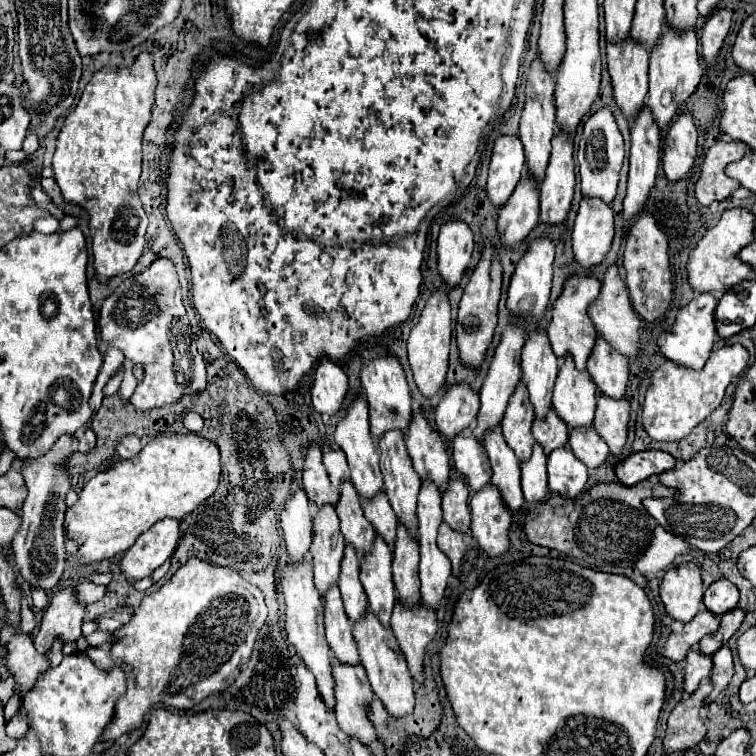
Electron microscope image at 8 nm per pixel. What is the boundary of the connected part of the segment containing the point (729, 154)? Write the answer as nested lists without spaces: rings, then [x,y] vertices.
[[[717,141],[703,157],[701,173],[695,181],[695,197],[701,205],[727,199],[739,183],[729,179],[723,171],[729,163],[741,159],[747,153],[747,147],[741,141]]]

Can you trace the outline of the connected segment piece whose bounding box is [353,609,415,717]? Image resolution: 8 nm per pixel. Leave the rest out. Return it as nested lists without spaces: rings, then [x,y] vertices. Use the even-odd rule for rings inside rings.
[[[367,609],[367,613],[353,625],[353,637],[355,637],[359,657],[361,657],[361,663],[363,663],[365,671],[367,671],[373,693],[383,701],[389,715],[393,715],[393,717],[409,715],[413,705],[415,705],[413,679],[409,675],[405,657],[403,657],[403,653],[401,653],[401,649],[399,649],[399,645],[395,641],[393,631],[383,627],[381,621],[375,617],[375,613],[371,613]]]

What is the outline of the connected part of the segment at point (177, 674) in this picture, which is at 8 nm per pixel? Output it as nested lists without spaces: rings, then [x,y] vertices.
[[[195,557],[189,559],[159,591],[143,597],[139,607],[133,611],[131,621],[113,633],[115,637],[113,643],[103,643],[99,647],[83,651],[101,669],[109,669],[107,663],[107,653],[109,653],[109,659],[121,663],[129,671],[127,693],[117,701],[115,721],[111,721],[111,725],[107,725],[107,729],[103,731],[103,743],[111,743],[123,733],[137,731],[143,723],[143,717],[159,703],[187,711],[197,703],[201,703],[213,691],[227,689],[239,675],[241,665],[249,661],[253,643],[265,619],[267,619],[267,607],[263,603],[261,591],[255,585],[245,581],[233,569],[225,569],[213,563],[203,563]]]

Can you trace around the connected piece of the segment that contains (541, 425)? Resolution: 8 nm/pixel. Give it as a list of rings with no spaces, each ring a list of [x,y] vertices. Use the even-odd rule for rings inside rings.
[[[551,409],[551,413],[547,413],[547,417],[543,417],[543,421],[539,421],[535,417],[533,437],[537,443],[541,443],[545,453],[551,453],[553,449],[567,445],[569,429],[567,429],[567,425],[563,425],[563,421],[559,421],[559,415]]]

